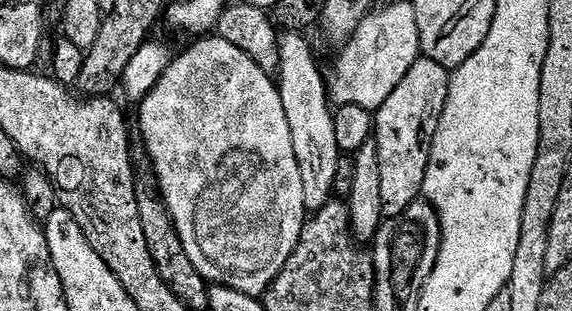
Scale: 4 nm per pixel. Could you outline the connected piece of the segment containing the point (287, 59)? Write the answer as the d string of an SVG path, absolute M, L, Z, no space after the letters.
M286 31L279 36L280 63L276 70L276 84L284 103L284 115L288 115L288 127L292 130L292 148L296 151L296 163L300 163L300 180L304 183L304 207L317 211L326 206L334 196L334 180L340 152L336 145L333 126L332 102L328 96L328 81L318 70L318 61L298 31Z

